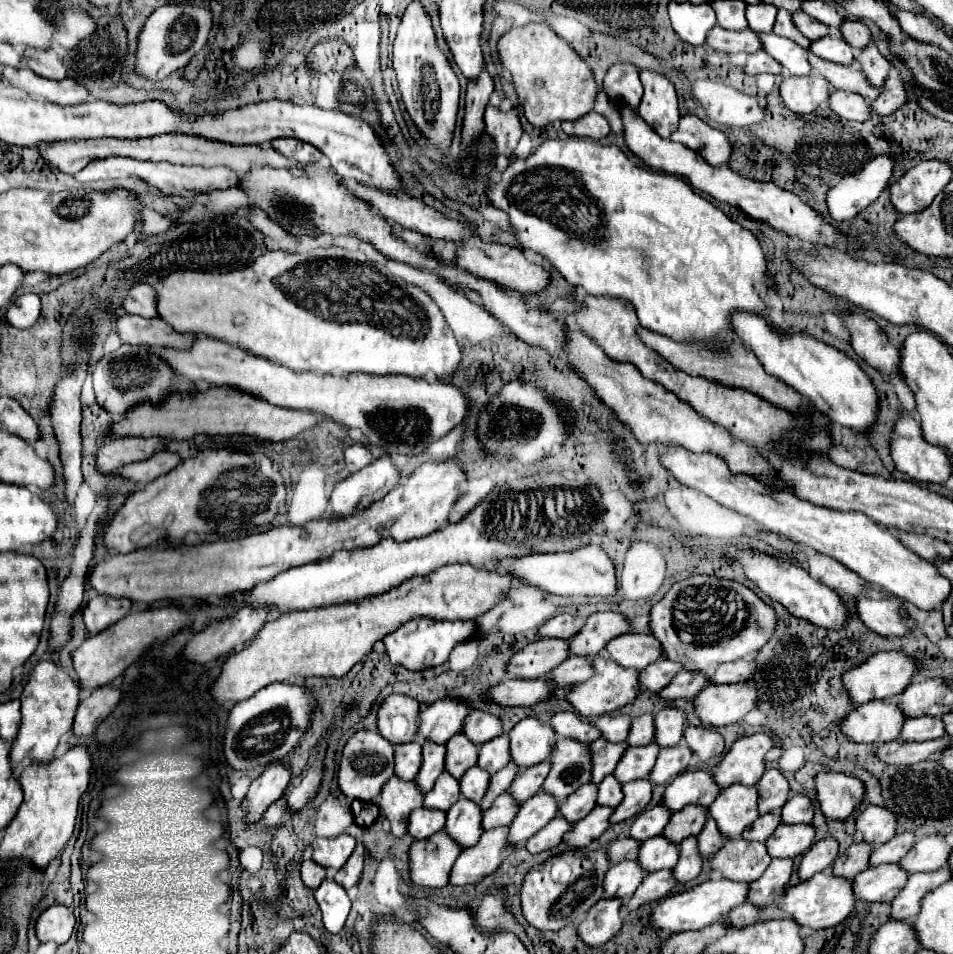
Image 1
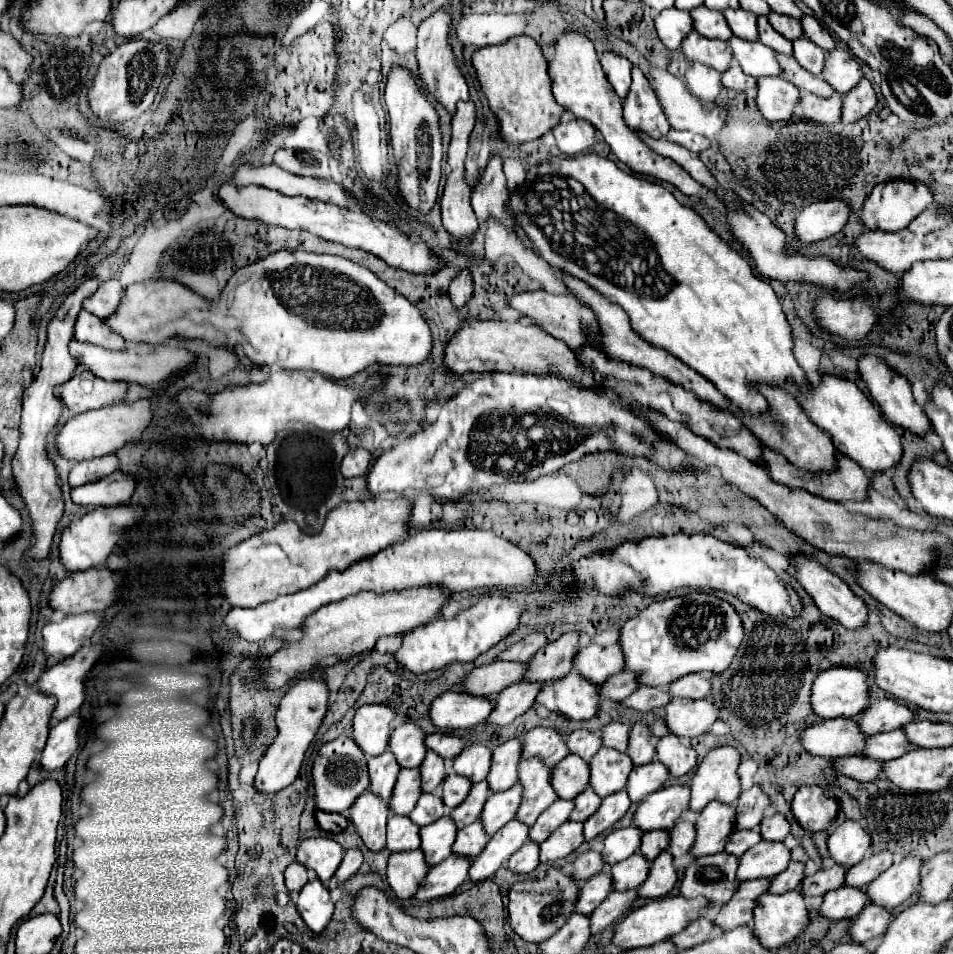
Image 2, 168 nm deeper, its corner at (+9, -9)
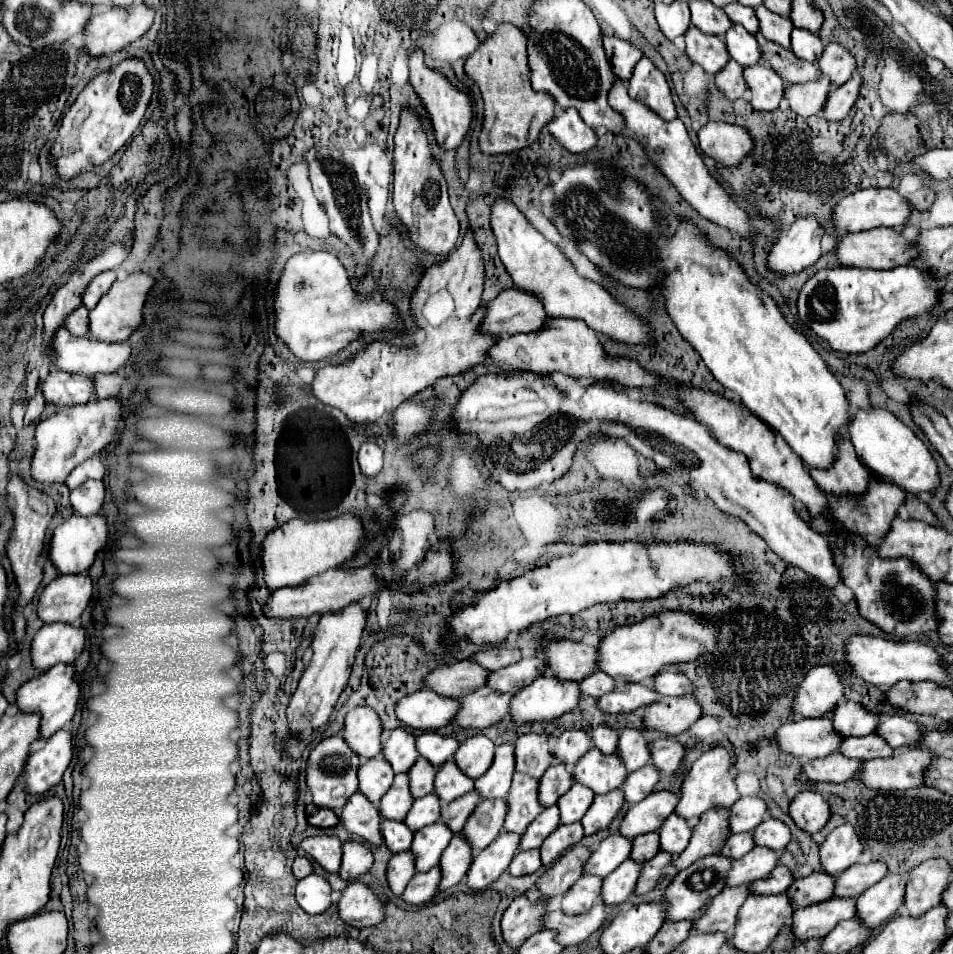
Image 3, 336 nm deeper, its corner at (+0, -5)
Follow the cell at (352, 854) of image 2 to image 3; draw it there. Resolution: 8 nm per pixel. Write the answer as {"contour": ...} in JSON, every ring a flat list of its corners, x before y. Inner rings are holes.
{"contour":[[344,842,342,844,342,866,340,866,340,878,346,882,354,882,362,874,366,874,372,868,372,852,366,844,360,842]]}

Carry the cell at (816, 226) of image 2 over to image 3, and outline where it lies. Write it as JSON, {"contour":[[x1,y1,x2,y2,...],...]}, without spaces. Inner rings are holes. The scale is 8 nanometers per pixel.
{"contour":[[814,218,796,220,790,230,782,232,766,258,772,274,788,276,806,270,820,258,820,236,824,230]]}

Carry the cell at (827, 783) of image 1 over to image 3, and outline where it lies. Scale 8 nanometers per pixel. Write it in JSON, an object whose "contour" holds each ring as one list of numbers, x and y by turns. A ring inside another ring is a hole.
{"contour":[[806,790,806,792,796,794,796,798,790,804,788,814,800,830,808,834,816,834,828,822,830,806,818,792]]}

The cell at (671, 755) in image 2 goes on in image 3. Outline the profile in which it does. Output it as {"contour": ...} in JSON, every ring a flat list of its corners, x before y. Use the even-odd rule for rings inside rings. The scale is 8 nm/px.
{"contour":[[658,738,652,742,650,756,652,756,652,764,658,768,658,772,662,776,668,776,668,774,674,774,674,770,680,766,680,762,684,758,684,746,680,746,672,738]]}

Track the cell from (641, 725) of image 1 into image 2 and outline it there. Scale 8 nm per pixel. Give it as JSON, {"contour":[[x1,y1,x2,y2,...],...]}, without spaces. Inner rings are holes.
{"contour":[[611,722,601,730,603,736,603,746,615,748,619,752,627,750,627,736,629,736,629,726,621,722]]}

